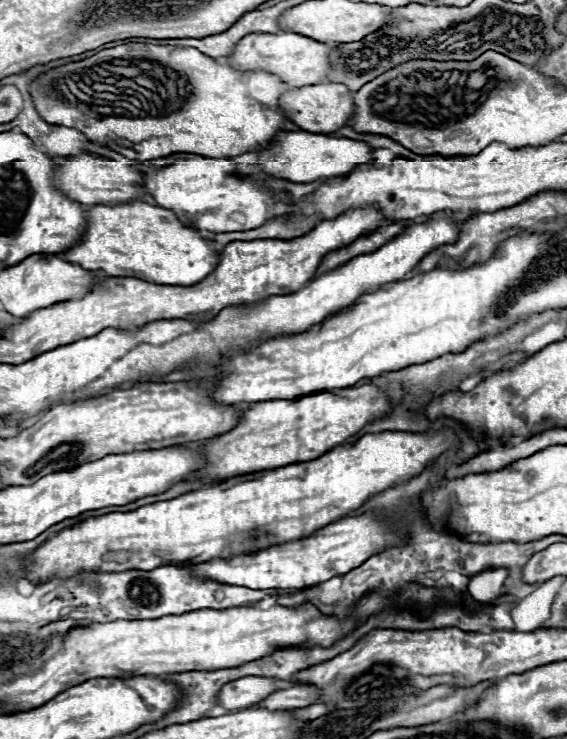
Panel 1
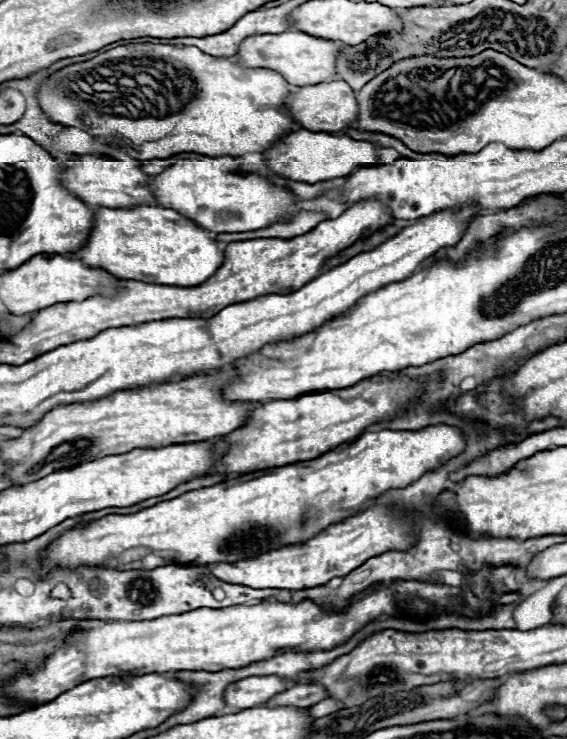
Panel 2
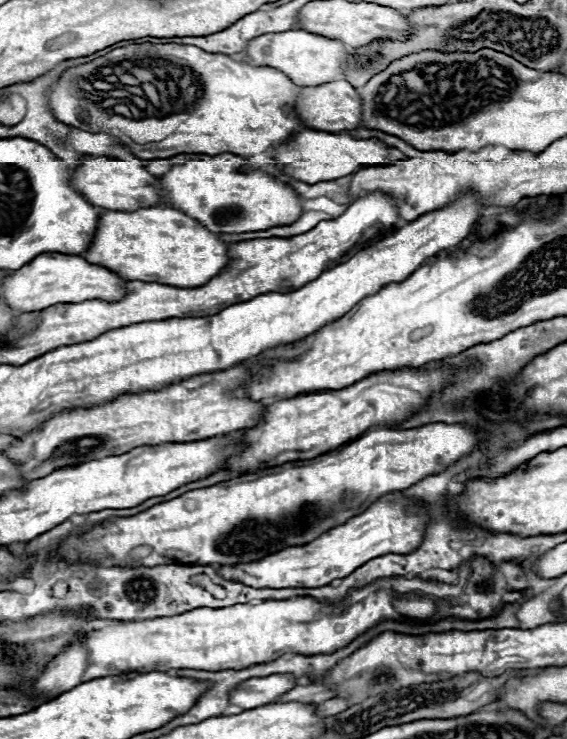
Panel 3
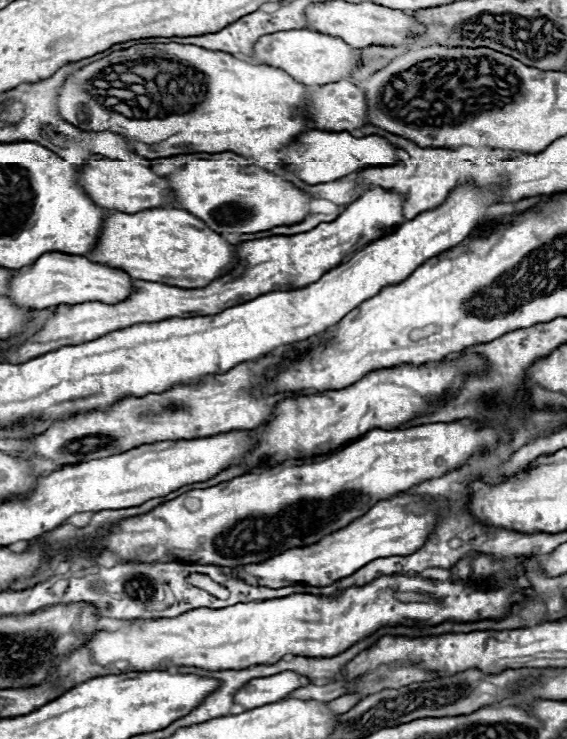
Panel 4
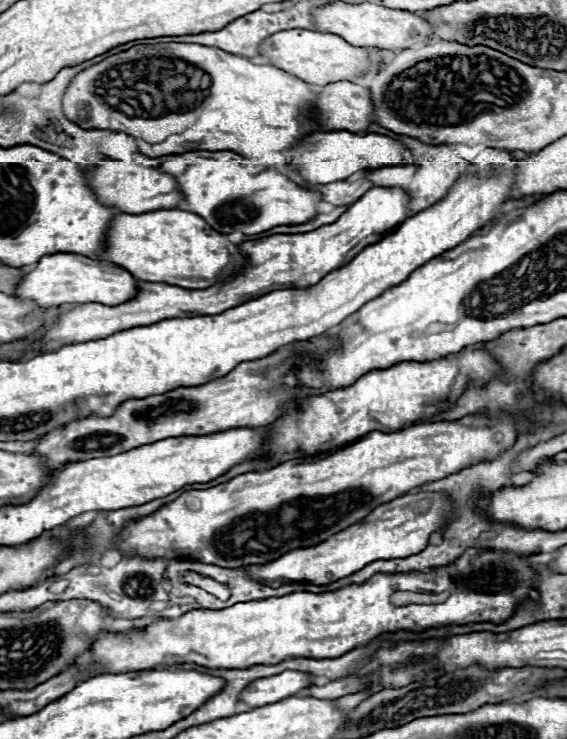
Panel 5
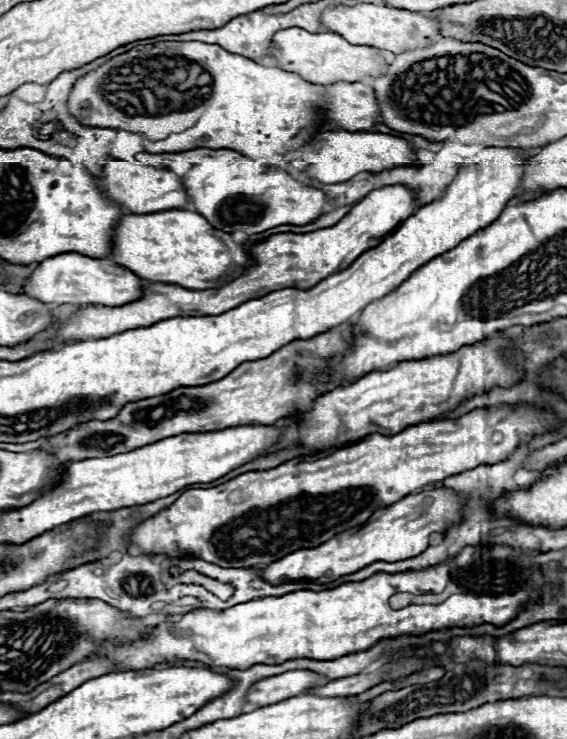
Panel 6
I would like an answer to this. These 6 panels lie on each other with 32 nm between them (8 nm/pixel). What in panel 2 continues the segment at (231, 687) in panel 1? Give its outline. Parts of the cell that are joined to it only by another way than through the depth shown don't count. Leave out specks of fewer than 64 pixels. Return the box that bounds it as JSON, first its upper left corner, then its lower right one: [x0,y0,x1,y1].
[224,676,286,708]

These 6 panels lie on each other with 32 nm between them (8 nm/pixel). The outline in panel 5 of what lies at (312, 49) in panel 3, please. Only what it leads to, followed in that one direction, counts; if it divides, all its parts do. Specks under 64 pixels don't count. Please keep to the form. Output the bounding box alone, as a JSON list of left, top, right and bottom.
[260,28,370,86]

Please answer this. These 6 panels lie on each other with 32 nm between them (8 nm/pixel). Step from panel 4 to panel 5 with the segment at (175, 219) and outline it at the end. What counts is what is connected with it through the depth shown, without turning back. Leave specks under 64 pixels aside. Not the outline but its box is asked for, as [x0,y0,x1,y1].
[94,208,244,290]

